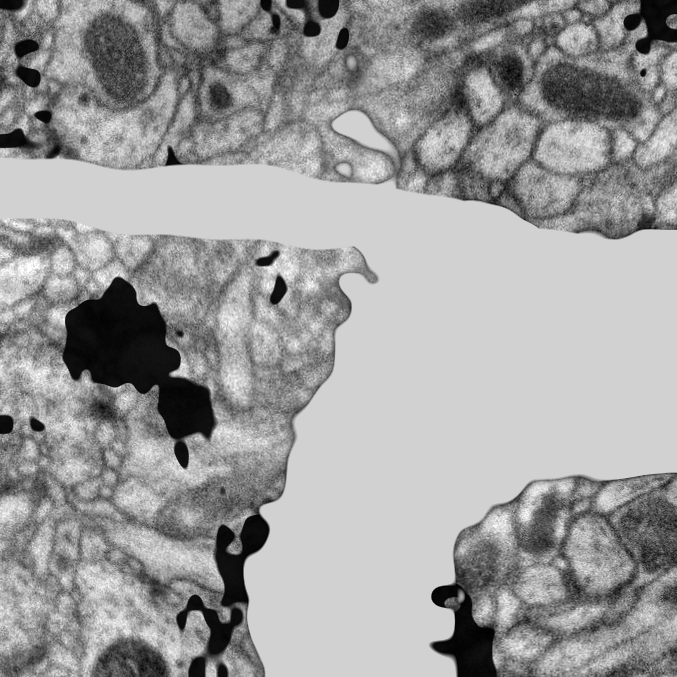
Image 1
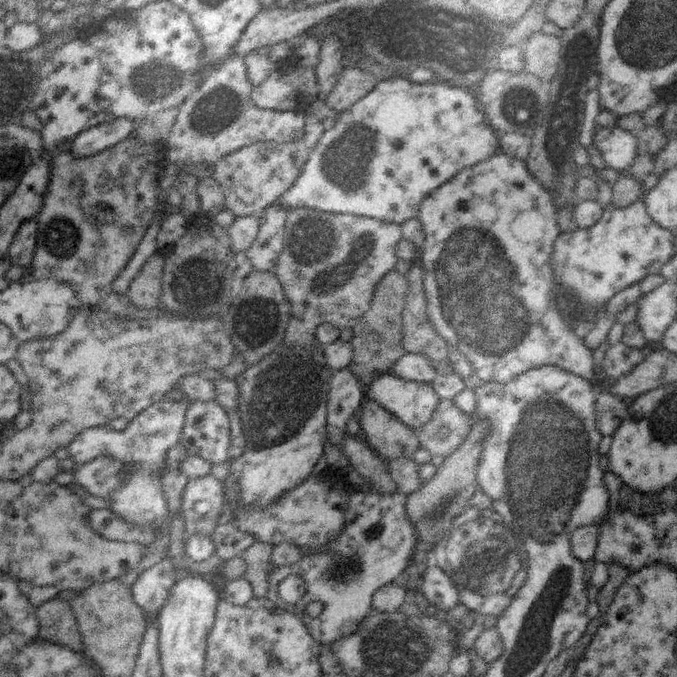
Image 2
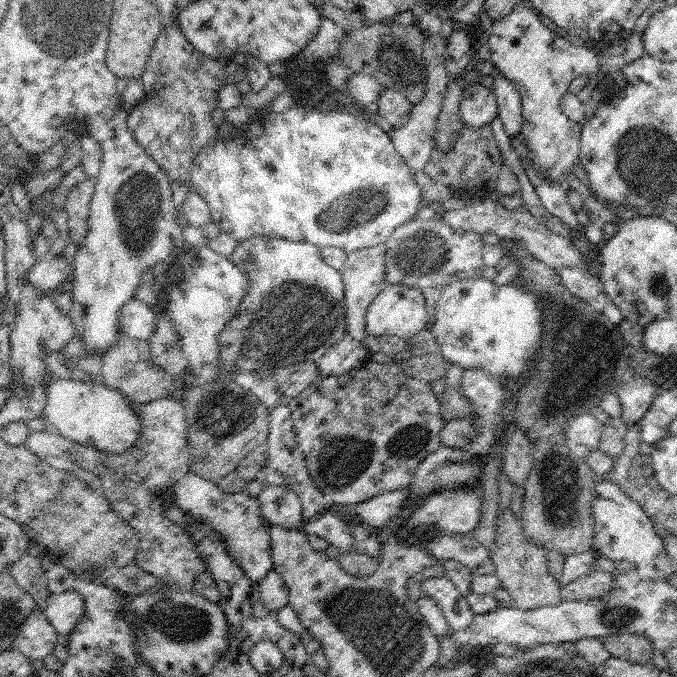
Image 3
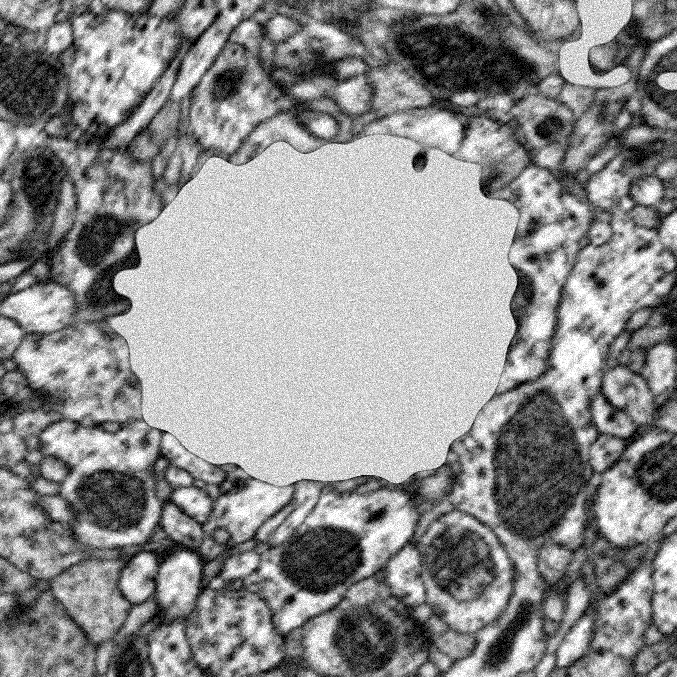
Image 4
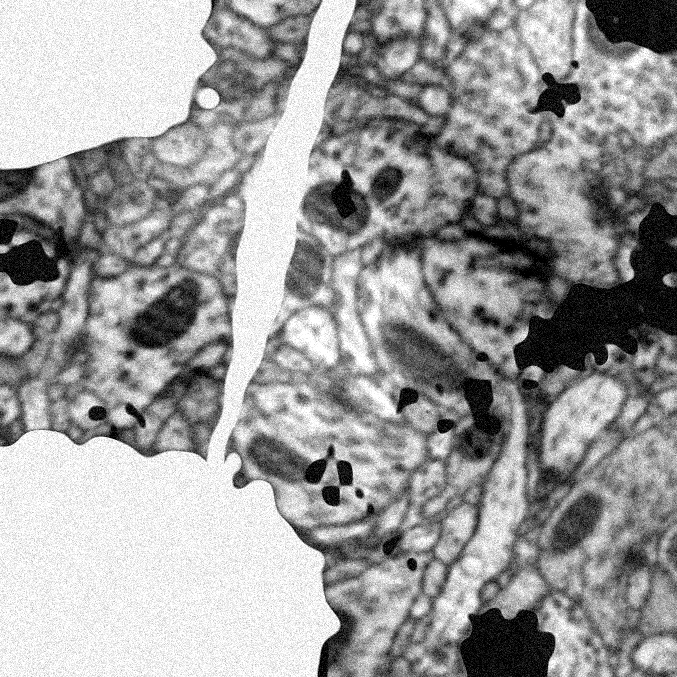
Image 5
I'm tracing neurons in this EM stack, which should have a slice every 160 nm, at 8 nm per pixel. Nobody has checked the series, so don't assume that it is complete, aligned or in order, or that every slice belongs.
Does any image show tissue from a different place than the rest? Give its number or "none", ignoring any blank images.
1

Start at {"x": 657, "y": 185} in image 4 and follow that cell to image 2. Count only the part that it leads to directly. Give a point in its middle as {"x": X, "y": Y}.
{"x": 620, "y": 147}

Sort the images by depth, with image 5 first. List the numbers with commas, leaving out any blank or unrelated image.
5, 3, 2, 4

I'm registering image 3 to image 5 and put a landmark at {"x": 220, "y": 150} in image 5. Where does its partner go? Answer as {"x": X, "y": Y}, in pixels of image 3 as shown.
{"x": 438, "y": 150}

